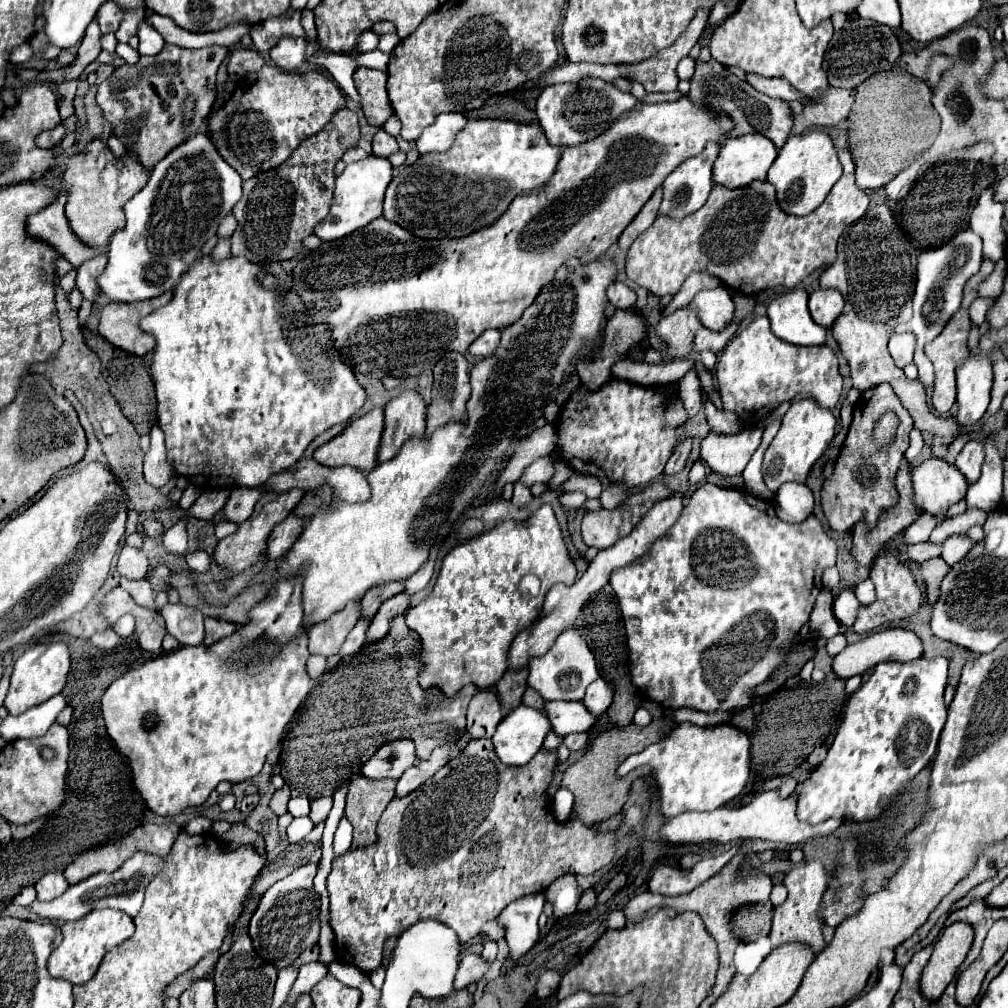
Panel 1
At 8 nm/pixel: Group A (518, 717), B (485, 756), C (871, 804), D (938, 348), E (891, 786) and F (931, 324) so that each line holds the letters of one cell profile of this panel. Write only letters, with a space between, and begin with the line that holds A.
A
B
C E
D
F

